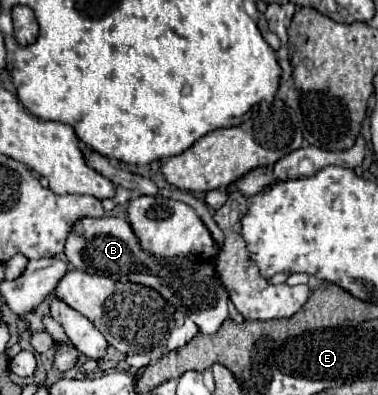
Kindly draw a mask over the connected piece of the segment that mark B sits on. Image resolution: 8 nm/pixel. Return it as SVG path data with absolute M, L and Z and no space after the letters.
M103 216L101 220L81 220L81 224L73 226L73 232L65 242L65 256L77 270L83 270L87 274L107 276L117 282L135 282L153 288L173 308L183 306L187 318L195 322L201 334L215 334L229 318L229 290L217 282L217 272L211 264L201 264L197 268L181 268L177 264L169 264L163 258L147 254L139 246L139 238L131 230L129 222L123 218Z

